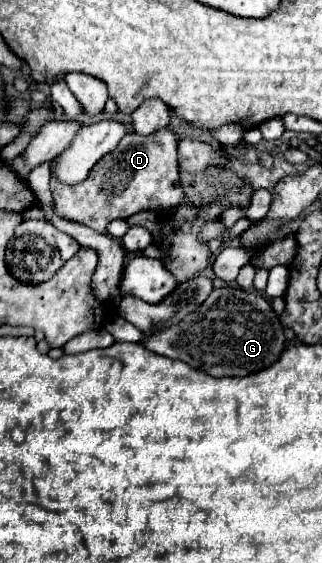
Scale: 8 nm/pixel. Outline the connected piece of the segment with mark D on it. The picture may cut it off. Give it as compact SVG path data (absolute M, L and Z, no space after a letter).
M168 126L148 136L128 132L112 152L108 152L106 156L102 156L102 160L96 162L84 182L62 184L56 176L50 178L54 212L64 220L104 232L106 226L116 218L124 220L142 210L154 210L162 214L164 210L176 208L186 198L182 186L178 184L180 178L176 146L178 134L172 132Z

